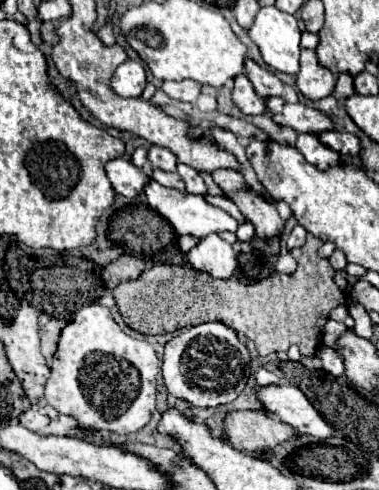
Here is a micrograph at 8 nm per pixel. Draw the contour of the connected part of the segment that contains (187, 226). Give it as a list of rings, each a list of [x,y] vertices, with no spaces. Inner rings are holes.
[[[149,176],[147,186],[143,188],[143,194],[147,196],[147,204],[149,204],[155,212],[159,212],[163,218],[167,218],[167,220],[169,220],[169,224],[175,228],[175,232],[177,232],[179,236],[191,234],[191,236],[197,236],[197,238],[205,238],[207,234],[223,232],[223,230],[235,232],[235,230],[237,230],[237,226],[239,226],[235,218],[231,218],[225,210],[221,210],[221,208],[215,208],[215,206],[207,204],[203,196],[183,194],[183,192],[179,192],[179,190],[165,188],[165,186],[157,184],[151,176]]]

